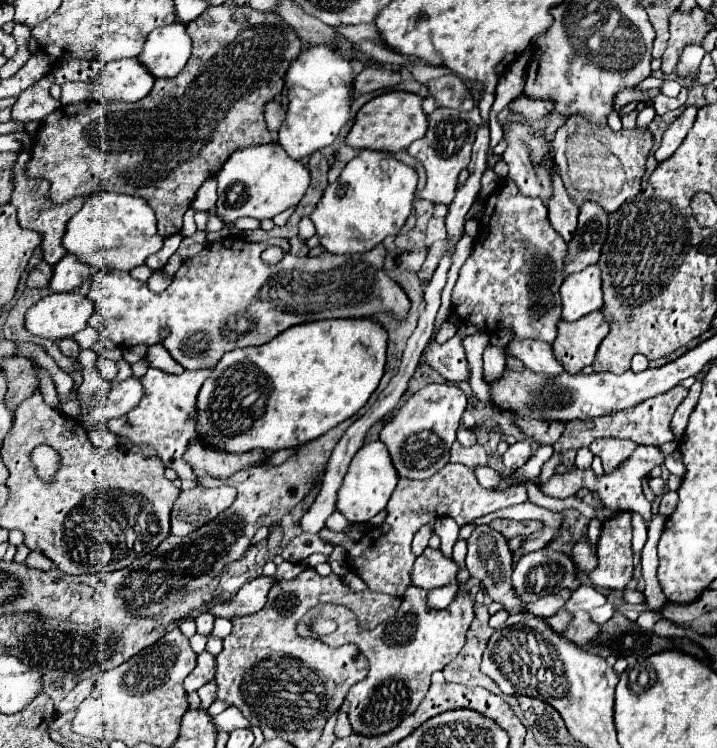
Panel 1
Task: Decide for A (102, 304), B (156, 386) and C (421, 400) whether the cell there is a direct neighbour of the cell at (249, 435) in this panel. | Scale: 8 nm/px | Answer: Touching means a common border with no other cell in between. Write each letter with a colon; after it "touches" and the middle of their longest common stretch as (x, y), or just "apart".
A: touches (290, 327)
B: touches (195, 404)
C: apart

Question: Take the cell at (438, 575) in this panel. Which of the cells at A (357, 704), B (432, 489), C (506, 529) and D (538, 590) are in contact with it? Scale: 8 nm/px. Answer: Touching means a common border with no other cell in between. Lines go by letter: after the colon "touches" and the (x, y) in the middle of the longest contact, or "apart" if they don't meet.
A: touches (419, 587)
B: touches (411, 570)
C: apart
D: apart

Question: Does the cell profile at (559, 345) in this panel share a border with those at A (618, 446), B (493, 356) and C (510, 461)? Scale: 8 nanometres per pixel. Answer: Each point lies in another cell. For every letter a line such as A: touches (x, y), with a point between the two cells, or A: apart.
A: apart
B: apart
C: apart

